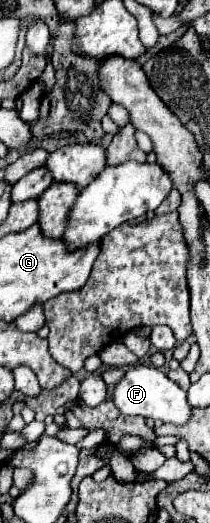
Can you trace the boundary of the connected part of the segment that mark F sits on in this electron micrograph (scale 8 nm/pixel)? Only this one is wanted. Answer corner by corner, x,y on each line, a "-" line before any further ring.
132,365
126,369
124,377
116,383
112,401
122,415
140,415
146,419
160,419
162,423
182,425
190,419
190,405
186,401
186,391
182,391
174,381
170,381
160,369
150,365

